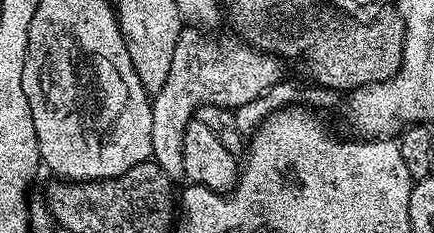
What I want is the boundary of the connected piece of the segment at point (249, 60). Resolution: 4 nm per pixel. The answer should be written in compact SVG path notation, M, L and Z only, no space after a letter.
M196 28L182 29L179 41L175 44L175 56L171 59L171 72L167 72L167 84L152 95L153 111L151 112L151 148L152 161L161 166L162 172L170 176L181 174L183 168L183 132L187 132L187 124L194 121L200 106L222 106L228 110L247 104L256 97L263 96L273 84L282 81L282 63L274 55L263 50L254 50L251 46L239 44L238 39L228 36L216 46L212 37L206 36Z

